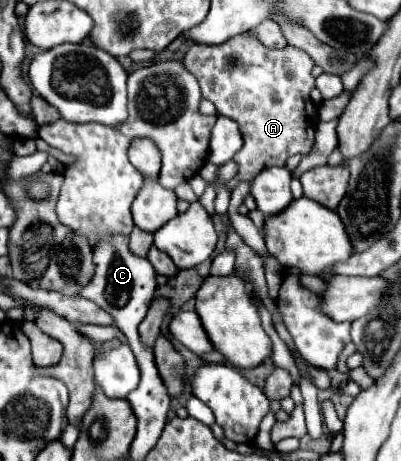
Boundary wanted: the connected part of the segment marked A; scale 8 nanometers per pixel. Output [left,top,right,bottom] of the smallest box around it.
[182,31,318,191]

